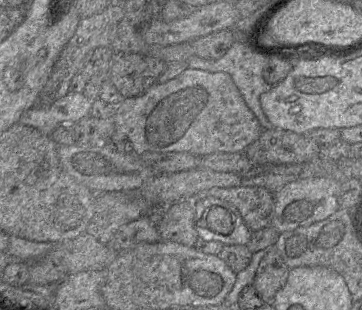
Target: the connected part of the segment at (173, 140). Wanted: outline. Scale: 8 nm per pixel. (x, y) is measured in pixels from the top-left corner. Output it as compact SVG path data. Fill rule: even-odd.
M186 68L177 77L165 83L155 83L139 95L121 99L114 105L113 119L115 132L127 137L131 152L138 156L145 152L187 152L195 156L240 153L254 142L262 131L257 118L247 107L228 74L191 68Z

